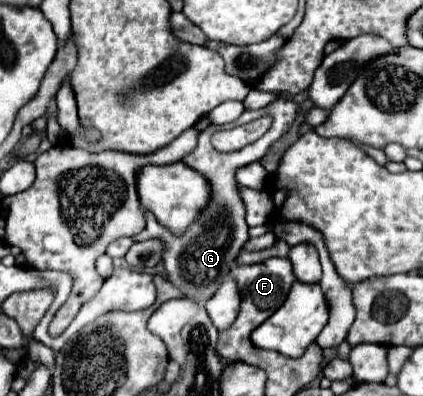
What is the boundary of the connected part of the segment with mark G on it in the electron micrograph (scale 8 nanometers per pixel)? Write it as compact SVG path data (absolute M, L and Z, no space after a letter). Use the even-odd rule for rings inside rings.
M279 97L277 101L269 103L267 107L263 109L257 109L257 111L245 111L237 121L233 123L227 123L227 125L209 125L205 131L201 131L199 135L199 145L193 153L189 153L183 161L197 169L199 173L203 173L209 183L213 183L213 203L209 203L209 211L205 211L205 215L201 215L201 219L189 227L189 231L183 235L183 237L175 237L175 235L169 235L169 231L165 231L165 227L161 227L157 223L157 219L147 211L147 227L135 235L133 239L135 241L147 241L147 239L159 239L163 245L165 245L165 255L163 255L163 263L165 263L165 269L167 269L167 277L169 281L175 285L175 287L181 287L181 291L185 291L185 297L189 299L195 299L197 303L205 303L215 291L217 287L229 279L229 271L231 271L231 265L235 263L235 257L237 253L243 249L243 245L249 241L249 227L245 223L245 205L239 197L239 191L237 191L237 181L235 181L235 169L243 167L243 165L249 165L253 161L259 161L267 149L271 147L271 143L275 143L287 129L289 125L293 123L297 115L297 105L289 99L283 99ZM267 113L271 113L273 117L273 125L269 127L269 131L257 139L255 143L235 151L235 153L221 153L217 151L213 145L211 145L211 135L219 129L233 129L237 125L243 125L243 123L249 123L257 117L265 117Z

